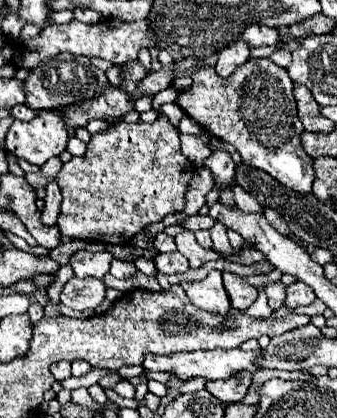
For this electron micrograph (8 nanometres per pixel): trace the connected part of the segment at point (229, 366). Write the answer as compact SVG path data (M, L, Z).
M229 348L229 350L197 350L197 352L183 352L183 354L171 354L171 356L157 356L157 354L145 354L143 368L149 372L169 372L175 378L187 382L193 378L205 378L205 380L225 380L229 374L239 372L239 370L249 370L255 372L255 358L261 354L257 352L243 352L239 348Z

